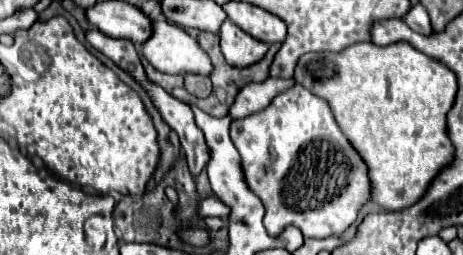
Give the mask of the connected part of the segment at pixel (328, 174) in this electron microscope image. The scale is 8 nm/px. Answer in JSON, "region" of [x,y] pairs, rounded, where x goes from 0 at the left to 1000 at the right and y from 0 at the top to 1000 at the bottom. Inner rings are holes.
{"region":[[[648,329],[605,361],[570,431],[523,471],[501,471],[497,541],[518,604],[527,714],[570,800],[570,886],[579,918],[605,918],[622,878],[635,878],[661,933],[726,925],[769,863],[778,808],[795,792],[799,714],[786,667],[790,643],[726,494],[708,408]]]}

